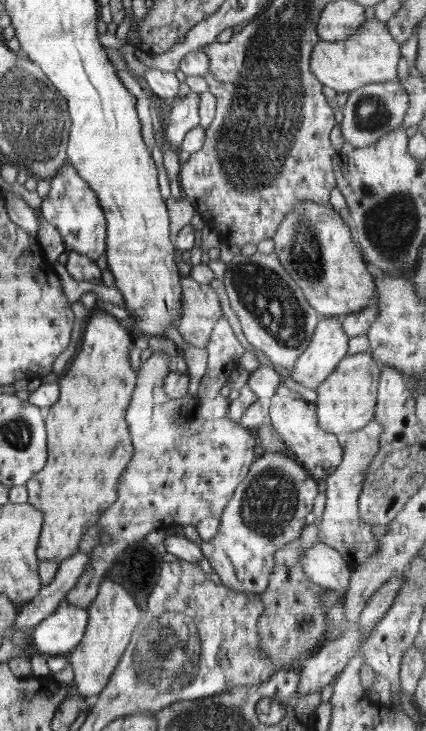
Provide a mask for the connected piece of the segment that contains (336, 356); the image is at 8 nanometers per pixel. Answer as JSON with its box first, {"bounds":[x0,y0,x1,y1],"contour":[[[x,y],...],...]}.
{"bounds":[288,317,348,391],"contour":[[[320,317],[310,344],[288,373],[300,386],[316,391],[347,355],[348,346],[342,318]]]}

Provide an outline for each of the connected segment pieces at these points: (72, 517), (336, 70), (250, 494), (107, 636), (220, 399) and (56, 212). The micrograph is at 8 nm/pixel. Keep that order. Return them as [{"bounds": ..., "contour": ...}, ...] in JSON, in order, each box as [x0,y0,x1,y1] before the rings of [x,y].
[{"bounds":[26,311,137,563],"contour":[[[93,311],[84,330],[82,349],[58,382],[59,398],[45,411],[48,462],[26,484],[28,503],[44,514],[36,550],[39,562],[61,563],[75,555],[84,533],[118,500],[120,474],[134,456],[126,422],[126,408],[137,378],[129,358],[134,341],[116,317]]]},{"bounds":[310,18,401,94],"contour":[[[370,18],[347,40],[340,42],[319,41],[311,53],[310,67],[316,79],[334,89],[337,94],[350,93],[364,84],[397,80],[397,66],[401,58],[401,44],[392,38],[387,23]]]},{"bounds":[201,452,319,594],"contour":[[[266,452],[254,459],[250,466],[250,472],[236,488],[235,494],[228,501],[228,505],[219,518],[219,529],[216,536],[201,545],[203,557],[218,573],[221,584],[227,585],[234,592],[259,594],[266,590],[270,573],[274,571],[277,551],[299,538],[302,529],[306,526],[306,516],[313,512],[314,501],[319,494],[317,481],[297,460],[282,456],[282,454]]]},{"bounds":[68,578,143,700],"contour":[[[102,578],[98,594],[87,609],[89,618],[84,636],[68,655],[74,672],[73,682],[80,696],[94,700],[105,689],[126,646],[129,645],[134,629],[143,618],[139,609],[134,597],[125,588]]]},{"bounds":[198,315,246,418],"contour":[[[224,315],[220,316],[218,322],[214,324],[210,340],[208,340],[206,346],[208,368],[198,386],[199,400],[202,401],[202,404],[200,404],[200,416],[202,418],[222,418],[222,416],[226,416],[226,412],[229,410],[229,399],[220,394],[220,389],[227,384],[230,374],[240,365],[240,356],[246,352],[246,348],[238,340],[232,326]]]},{"bounds":[41,161,106,260],"contour":[[[68,161],[50,178],[50,184],[50,192],[41,202],[43,218],[58,230],[66,248],[98,260],[106,250],[106,220],[96,193]]]}]

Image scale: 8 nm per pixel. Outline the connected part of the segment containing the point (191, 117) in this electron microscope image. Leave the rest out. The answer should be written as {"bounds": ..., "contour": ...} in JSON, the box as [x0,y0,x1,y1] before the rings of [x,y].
{"bounds":[164,91,199,151],"contour":[[[191,91],[169,111],[164,123],[165,140],[177,151],[180,150],[186,134],[199,125],[199,102],[199,92]]]}

